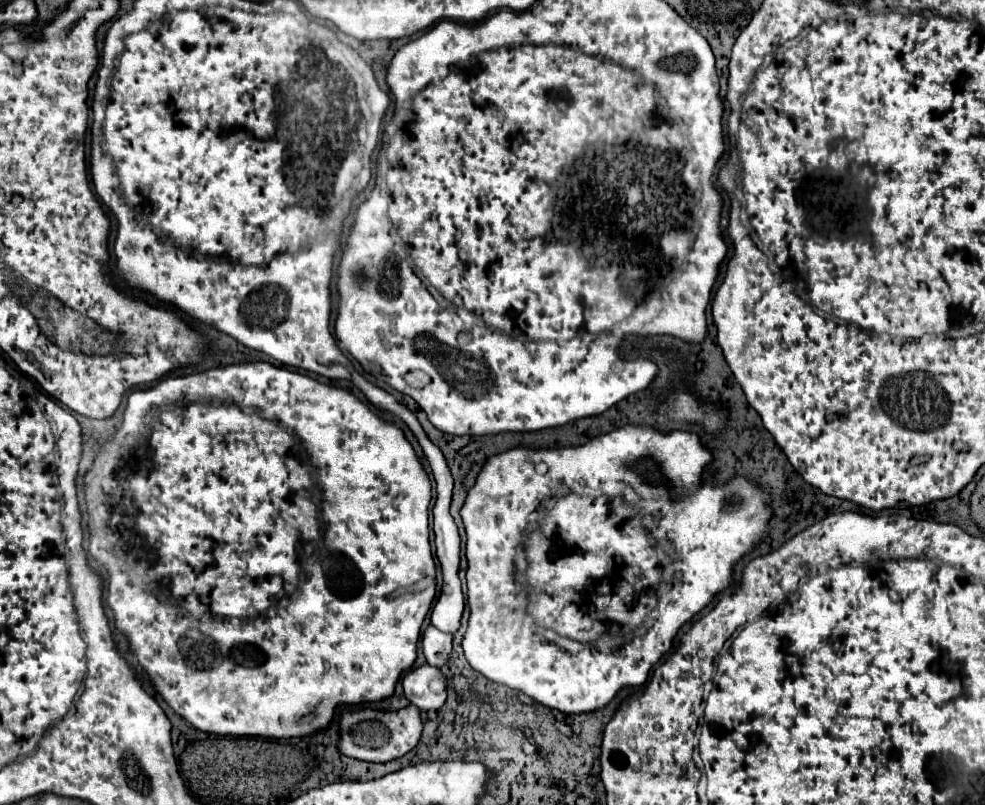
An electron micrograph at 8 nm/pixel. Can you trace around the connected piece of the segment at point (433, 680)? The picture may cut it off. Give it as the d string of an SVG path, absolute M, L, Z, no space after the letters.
M423 664L403 676L405 698L419 710L439 710L447 698L447 678L439 668Z

